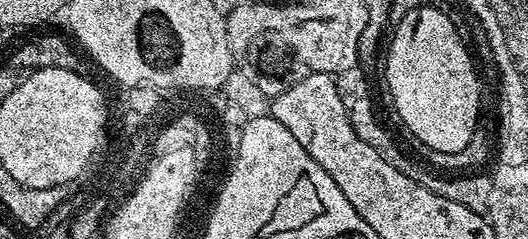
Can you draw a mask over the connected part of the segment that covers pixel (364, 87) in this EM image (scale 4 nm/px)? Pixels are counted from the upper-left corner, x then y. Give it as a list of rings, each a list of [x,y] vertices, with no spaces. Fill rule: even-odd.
[[[358,66],[348,70],[342,70],[341,72],[335,73],[334,79],[338,86],[338,94],[342,98],[342,106],[346,106],[348,117],[350,118],[350,126],[354,126],[354,134],[356,137],[362,142],[374,146],[374,150],[378,150],[382,154],[382,158],[386,158],[386,162],[390,162],[390,166],[394,166],[399,172],[406,174],[406,178],[410,178],[415,184],[422,185],[426,190],[430,190],[442,198],[450,198],[450,202],[458,202],[458,206],[466,206],[466,210],[474,210],[481,214],[487,213],[488,207],[490,206],[491,175],[472,176],[476,174],[441,174],[439,171],[433,170],[423,163],[420,163],[421,165],[415,164],[415,162],[392,141],[391,134],[380,125],[380,120],[376,117],[376,108],[372,105],[372,92],[368,89],[370,80],[369,77],[365,76],[363,70]]]

